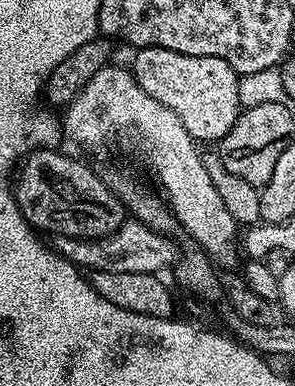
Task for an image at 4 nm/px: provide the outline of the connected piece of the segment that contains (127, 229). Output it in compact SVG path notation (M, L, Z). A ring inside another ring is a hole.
M137 220L123 222L116 232L107 238L68 238L58 236L52 245L59 254L63 254L74 266L86 272L103 270L104 272L144 272L161 275L175 265L180 257L180 250L174 247L173 237L161 230L153 230Z

